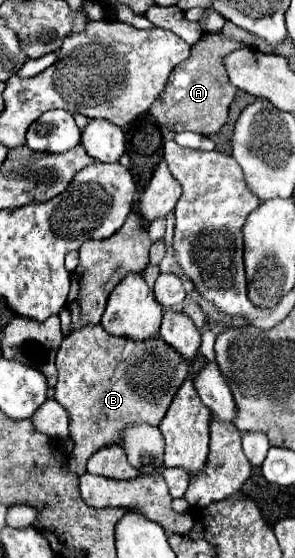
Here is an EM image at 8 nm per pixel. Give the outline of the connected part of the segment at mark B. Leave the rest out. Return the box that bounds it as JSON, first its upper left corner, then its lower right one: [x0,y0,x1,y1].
[55,324,191,476]

